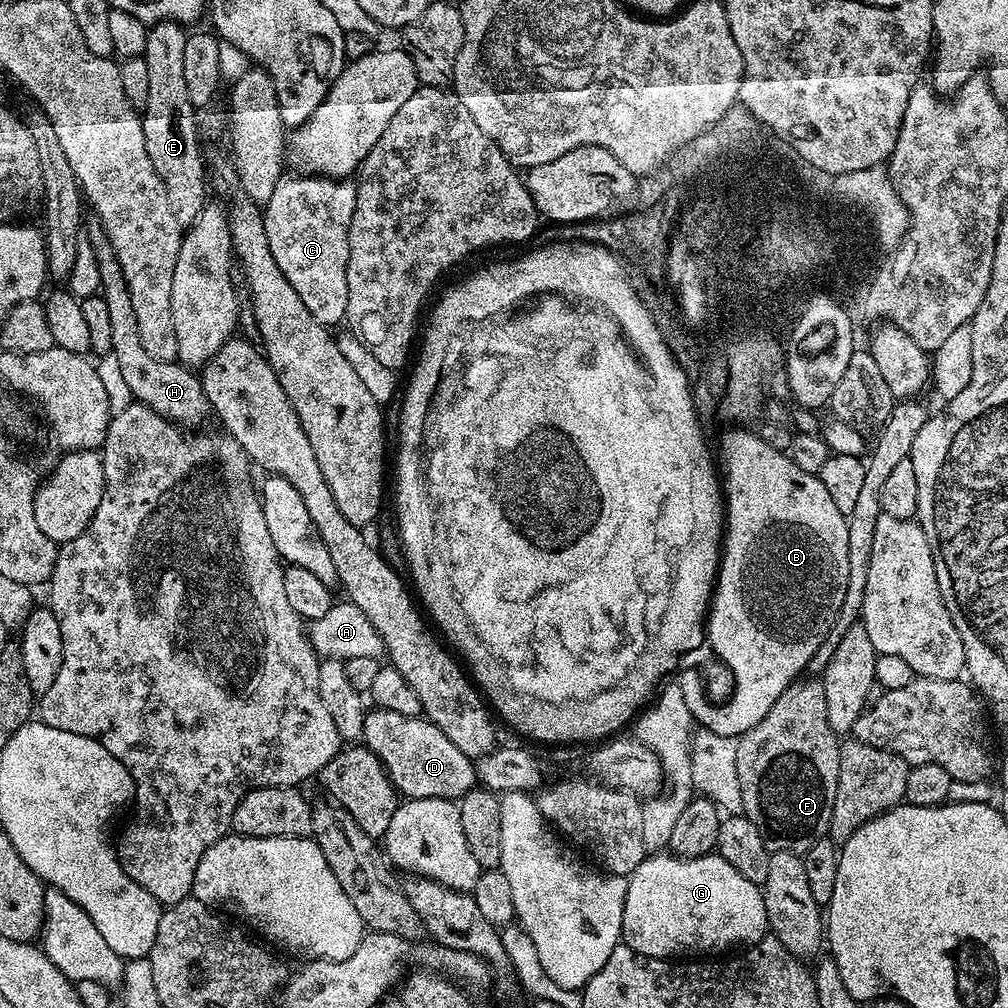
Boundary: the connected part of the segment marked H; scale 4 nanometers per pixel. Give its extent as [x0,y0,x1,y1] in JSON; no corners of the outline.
[86,222,210,426]

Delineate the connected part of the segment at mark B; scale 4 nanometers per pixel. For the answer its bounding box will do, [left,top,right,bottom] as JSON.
[705,428,850,738]

